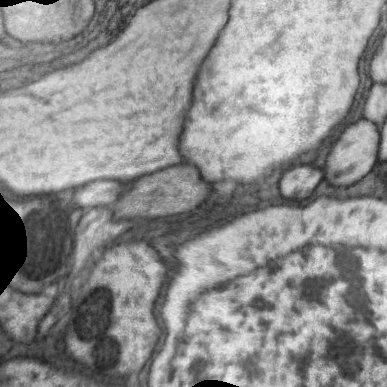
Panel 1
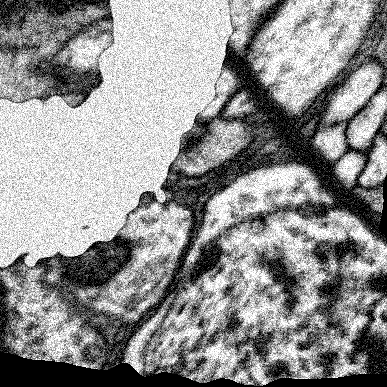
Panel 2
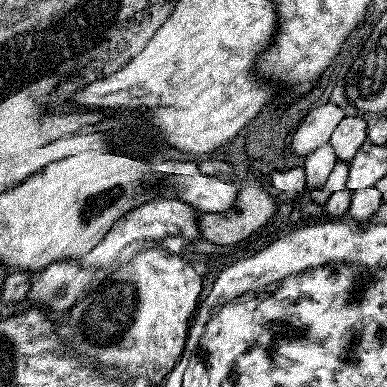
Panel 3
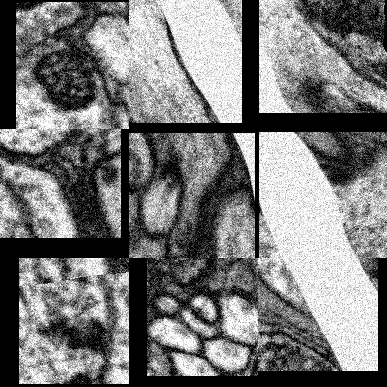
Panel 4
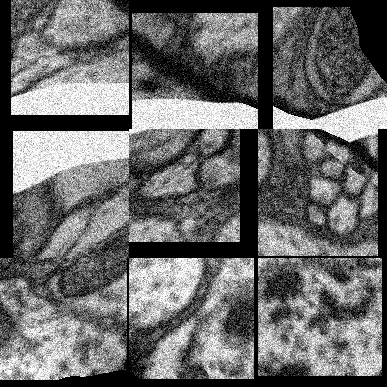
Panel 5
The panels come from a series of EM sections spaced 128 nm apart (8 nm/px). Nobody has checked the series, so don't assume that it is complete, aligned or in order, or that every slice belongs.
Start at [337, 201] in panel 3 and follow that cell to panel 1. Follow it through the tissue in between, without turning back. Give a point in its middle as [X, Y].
[354, 156]

